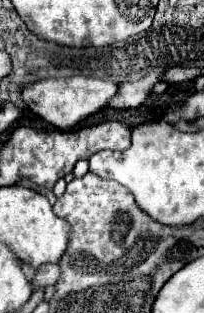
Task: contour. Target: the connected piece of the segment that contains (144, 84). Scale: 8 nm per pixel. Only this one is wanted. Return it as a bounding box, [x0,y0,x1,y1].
[107,71,161,109]

